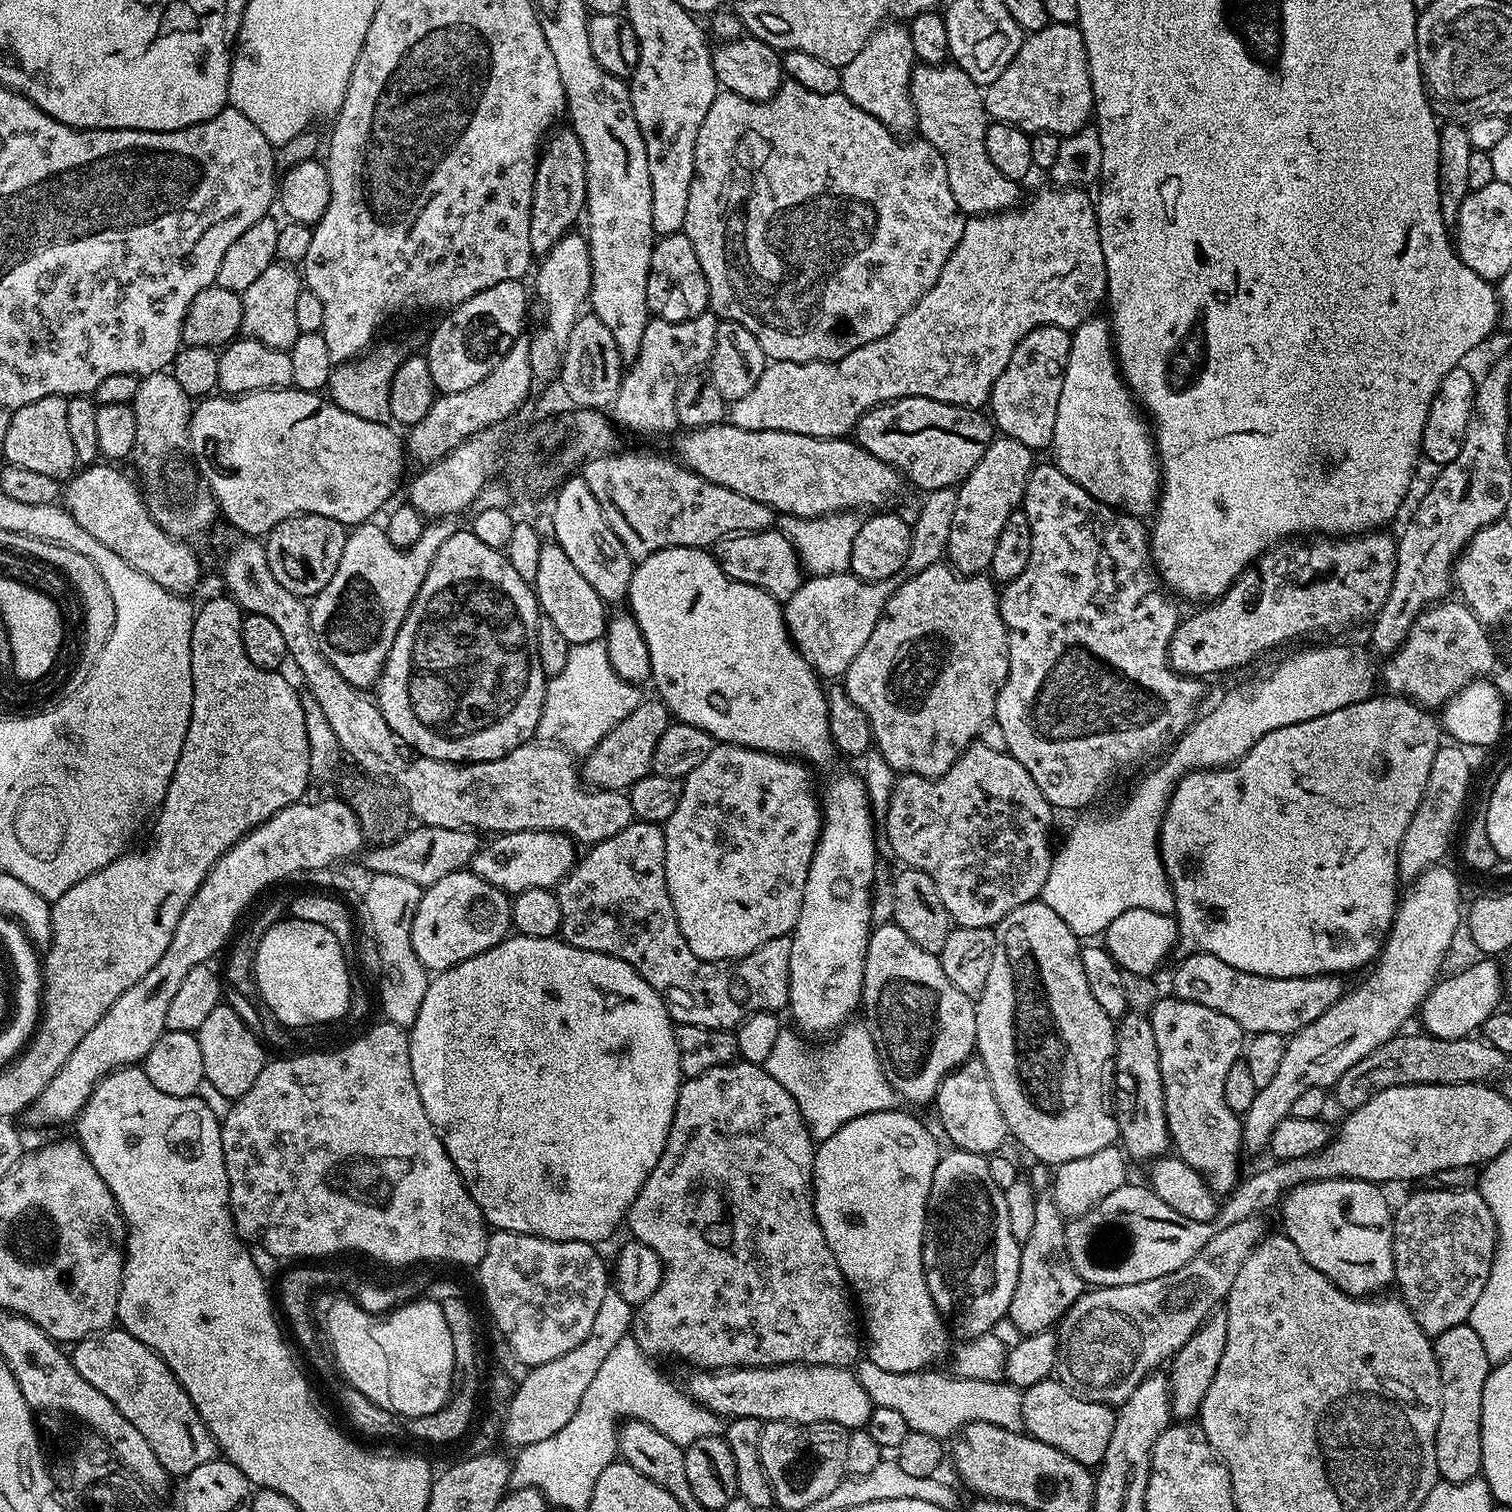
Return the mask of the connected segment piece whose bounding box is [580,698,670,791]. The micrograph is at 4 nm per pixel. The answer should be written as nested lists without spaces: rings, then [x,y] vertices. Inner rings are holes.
[[[643,699],[630,715],[618,722],[614,730],[602,738],[602,742],[594,750],[585,755],[585,762],[582,762],[580,768],[584,782],[601,791],[623,791],[649,775],[655,748],[669,723],[670,713],[662,700]]]

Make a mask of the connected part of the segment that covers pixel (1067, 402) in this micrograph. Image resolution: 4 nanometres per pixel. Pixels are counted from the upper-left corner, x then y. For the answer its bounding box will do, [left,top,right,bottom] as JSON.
[1051,314,1162,517]

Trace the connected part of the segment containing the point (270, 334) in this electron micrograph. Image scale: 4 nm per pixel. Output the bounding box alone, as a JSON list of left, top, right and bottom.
[240,262,302,349]

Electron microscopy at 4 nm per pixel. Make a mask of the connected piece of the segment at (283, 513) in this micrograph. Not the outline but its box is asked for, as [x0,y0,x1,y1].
[188,387,406,538]

